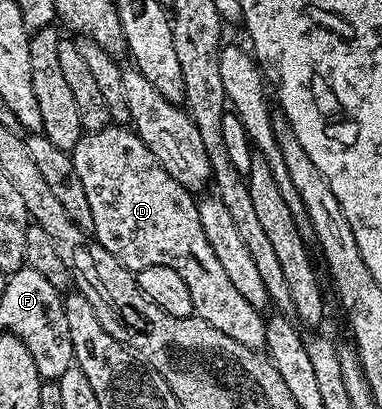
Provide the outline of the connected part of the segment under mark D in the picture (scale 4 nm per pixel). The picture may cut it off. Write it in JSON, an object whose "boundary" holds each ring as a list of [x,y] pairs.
{"boundary":[[[112,125],[100,131],[84,134],[83,138],[79,140],[78,145],[75,146],[71,160],[77,169],[77,177],[81,177],[81,185],[85,189],[85,197],[89,197],[89,213],[91,214],[89,223],[90,226],[95,226],[93,237],[97,242],[105,249],[109,249],[109,253],[113,253],[113,257],[117,257],[117,261],[121,261],[121,265],[129,268],[133,273],[145,269],[149,265],[169,265],[169,269],[174,269],[185,280],[185,286],[189,288],[189,297],[193,297],[193,309],[198,318],[204,319],[209,325],[213,325],[213,329],[221,329],[221,333],[225,333],[225,337],[233,337],[233,341],[245,345],[250,351],[262,352],[266,348],[267,338],[265,337],[265,329],[267,324],[264,316],[259,316],[262,315],[260,308],[255,307],[249,301],[245,301],[245,297],[241,297],[241,293],[237,293],[237,288],[233,285],[233,281],[229,281],[228,275],[225,274],[225,268],[221,266],[221,261],[217,261],[216,255],[213,254],[213,245],[209,245],[208,239],[205,238],[205,229],[201,229],[201,217],[199,216],[199,204],[196,196],[192,192],[186,191],[157,162],[151,150],[139,140],[139,136],[135,134],[134,130],[128,129],[123,125]]]}

